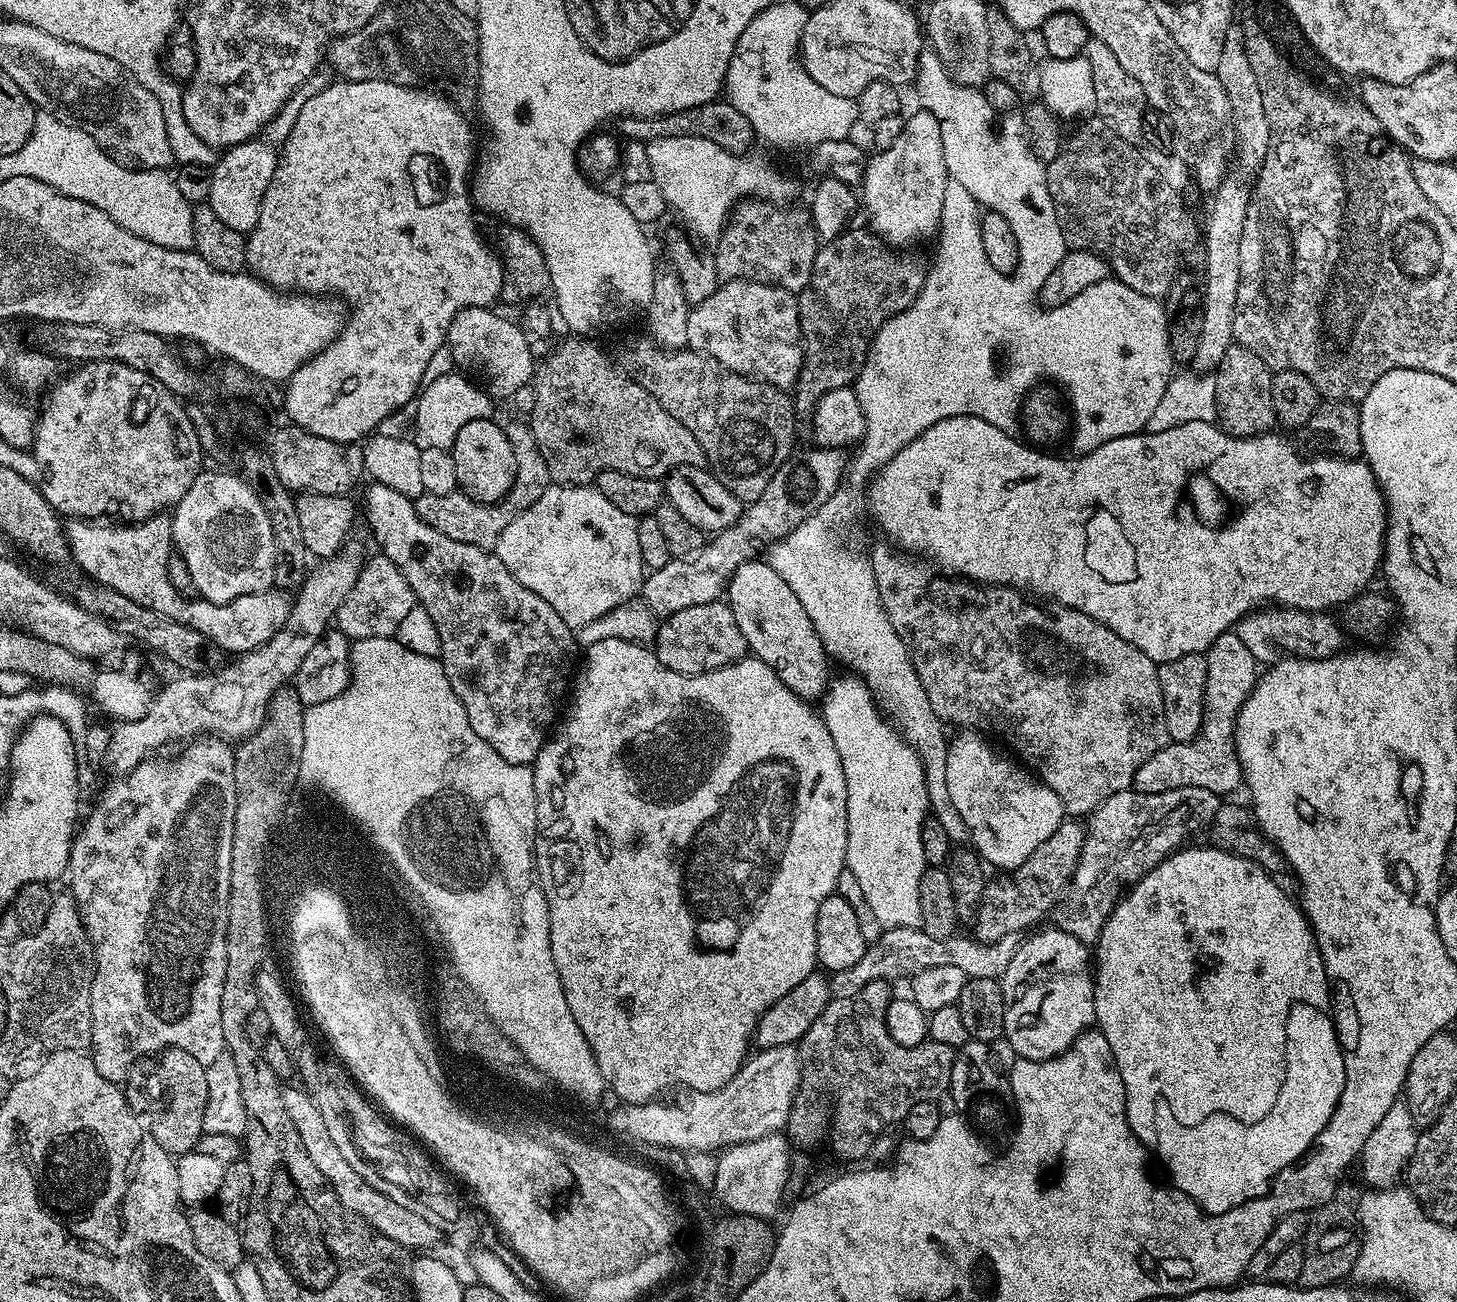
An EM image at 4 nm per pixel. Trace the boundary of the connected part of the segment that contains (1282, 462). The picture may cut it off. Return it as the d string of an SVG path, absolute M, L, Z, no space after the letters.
M955 416L930 426L883 464L866 485L866 504L872 507L873 518L888 531L887 539L899 551L931 557L939 567L940 564L944 567L941 569L981 586L1014 588L1065 604L1102 622L1114 630L1118 638L1138 646L1146 658L1159 666L1186 654L1207 653L1209 646L1222 633L1261 605L1297 608L1303 612L1336 610L1361 595L1367 589L1364 587L1371 582L1372 575L1375 572L1377 575L1384 555L1388 510L1372 467L1363 459L1335 454L1303 456L1286 437L1276 435L1275 431L1270 431L1260 436L1232 436L1215 423L1186 422L1182 426L1174 426L1174 430L1145 430L1134 436L1114 438L1093 452L1073 455L1073 460L1063 460L1060 456L1039 452L1036 449L1039 447L1029 446L1023 439L1015 440L1017 437L1013 433L1004 432L982 418Z

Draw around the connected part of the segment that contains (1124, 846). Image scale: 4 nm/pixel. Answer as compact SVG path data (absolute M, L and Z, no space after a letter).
M1171 788L1162 794L1129 790L1106 798L1087 817L1082 854L1066 899L1055 909L1055 927L1069 932L1083 944L1095 945L1106 918L1121 899L1120 887L1139 880L1152 865L1177 851L1185 843L1184 835L1192 824L1200 830L1207 829L1221 803L1215 792L1201 788Z

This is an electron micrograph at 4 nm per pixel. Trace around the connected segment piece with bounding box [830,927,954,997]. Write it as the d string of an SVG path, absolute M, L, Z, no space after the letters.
M921 927L890 928L881 931L880 937L869 943L862 958L858 958L858 962L854 962L854 966L850 966L850 970L831 973L830 983L833 997L848 996L872 980L895 982L895 980L902 979L903 976L911 978L930 966L950 966L954 962L952 942L954 942L952 936L937 938L926 934Z

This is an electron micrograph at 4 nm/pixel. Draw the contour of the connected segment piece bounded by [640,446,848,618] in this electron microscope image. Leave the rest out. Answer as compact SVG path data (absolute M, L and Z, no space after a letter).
M812 448L800 456L789 457L759 498L751 501L730 527L707 539L702 550L692 557L673 557L665 566L653 569L645 577L640 596L655 616L667 618L688 606L705 605L719 599L725 593L734 570L755 555L758 539L767 542L780 540L836 493L846 474L848 460L843 456L845 453L838 448Z

